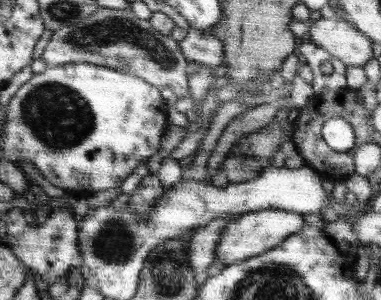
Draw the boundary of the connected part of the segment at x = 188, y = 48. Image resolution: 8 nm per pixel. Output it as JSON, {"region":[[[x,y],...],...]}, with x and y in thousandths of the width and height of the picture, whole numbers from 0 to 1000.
{"region":[[[496,90],[486,127],[470,133],[480,187],[499,207],[528,210],[546,223],[583,213],[583,140],[564,127],[549,100]]]}

